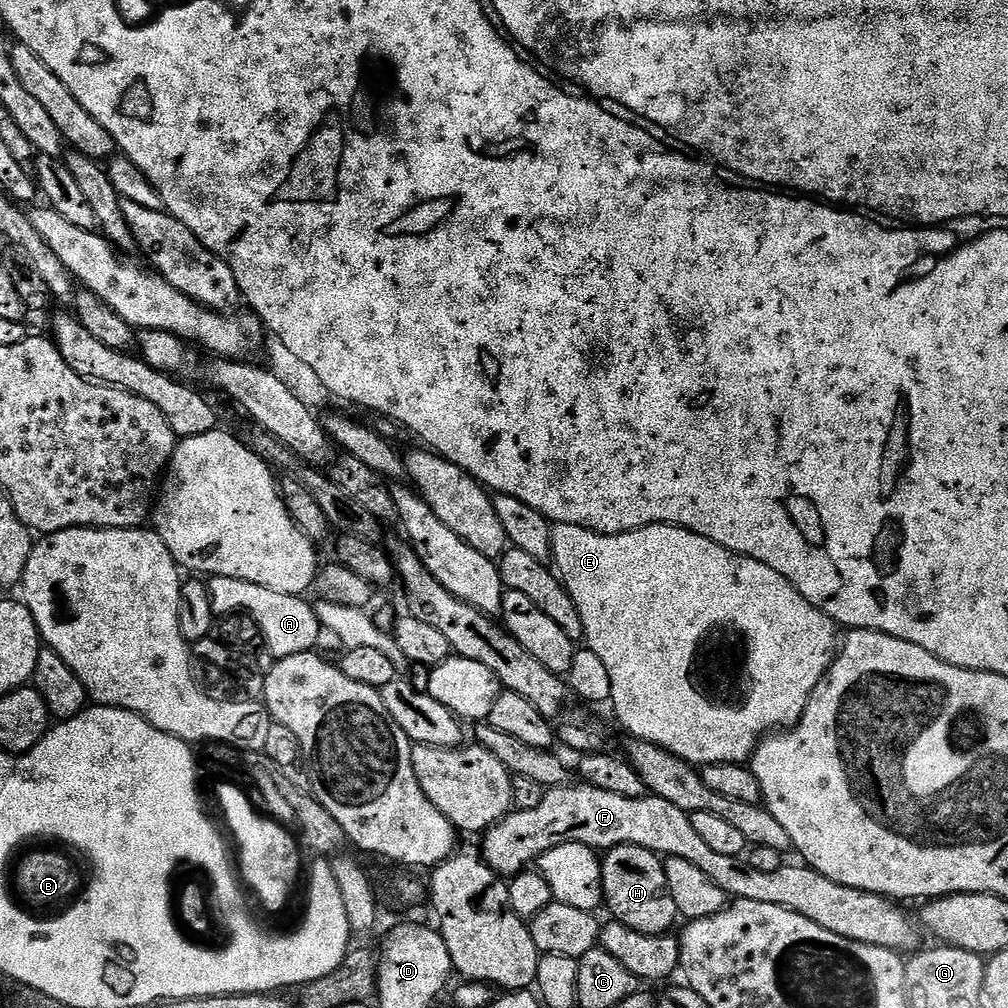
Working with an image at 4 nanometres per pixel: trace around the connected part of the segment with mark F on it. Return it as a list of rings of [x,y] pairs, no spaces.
[[[569,782],[567,784],[561,784],[558,788],[550,788],[545,791],[542,802],[534,808],[534,810],[513,810],[508,813],[507,816],[503,816],[492,828],[489,828],[487,832],[483,833],[482,840],[484,840],[484,852],[482,848],[482,858],[487,862],[490,867],[494,869],[502,878],[511,878],[518,873],[525,871],[529,867],[531,862],[539,861],[540,856],[544,852],[549,852],[554,846],[562,846],[563,844],[585,844],[591,848],[597,850],[609,850],[611,848],[621,847],[624,844],[633,844],[636,847],[644,847],[648,851],[655,852],[657,856],[661,858],[667,858],[673,856],[674,858],[686,858],[686,862],[691,862],[692,865],[698,866],[698,870],[702,870],[702,874],[706,874],[706,878],[713,880],[720,889],[722,889],[727,896],[738,900],[749,900],[750,902],[770,902],[770,906],[782,906],[786,910],[790,910],[794,914],[802,914],[802,918],[810,918],[810,922],[818,922],[818,926],[822,926],[822,930],[830,930],[830,934],[838,934],[838,938],[850,938],[854,942],[862,942],[866,946],[878,946],[879,948],[885,948],[891,952],[897,954],[904,954],[907,948],[915,949],[919,942],[920,936],[916,933],[918,930],[918,924],[915,919],[912,920],[903,912],[899,903],[893,902],[886,896],[875,896],[872,892],[863,892],[857,888],[847,888],[842,886],[838,882],[834,882],[830,878],[826,878],[822,874],[818,874],[814,869],[805,866],[803,863],[792,862],[785,863],[784,867],[774,870],[770,874],[762,874],[762,870],[754,870],[754,866],[750,866],[743,859],[740,858],[726,858],[726,854],[717,854],[716,851],[708,845],[707,842],[702,842],[702,838],[694,831],[694,822],[691,815],[682,810],[678,810],[678,806],[674,806],[674,802],[666,802],[666,798],[658,798],[651,794],[646,794],[642,798],[622,798],[622,794],[610,794],[610,790],[598,790],[594,786],[583,782]]]

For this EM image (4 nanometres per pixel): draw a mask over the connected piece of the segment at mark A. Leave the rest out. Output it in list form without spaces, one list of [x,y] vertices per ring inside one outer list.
[[[211,577],[207,581],[212,615],[223,618],[233,614],[247,614],[258,622],[263,647],[271,650],[273,657],[289,656],[313,651],[322,635],[322,627],[316,616],[315,607],[307,604],[304,596],[278,594],[266,590],[266,586],[254,586],[254,582],[242,582],[238,578]]]

